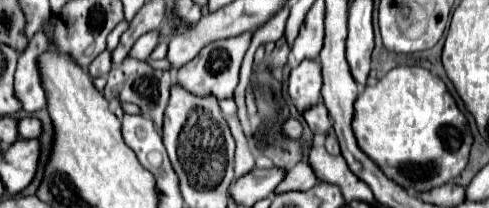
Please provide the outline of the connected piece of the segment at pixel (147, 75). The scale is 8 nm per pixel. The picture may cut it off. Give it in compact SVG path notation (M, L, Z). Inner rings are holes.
M125 58L117 68L113 68L109 72L109 80L107 80L103 94L107 100L137 104L143 112L149 114L151 120L155 120L157 126L161 126L163 124L163 112L167 108L167 100L169 100L169 92L171 92L171 84L173 84L173 78L171 78L169 70L153 70L145 62Z

